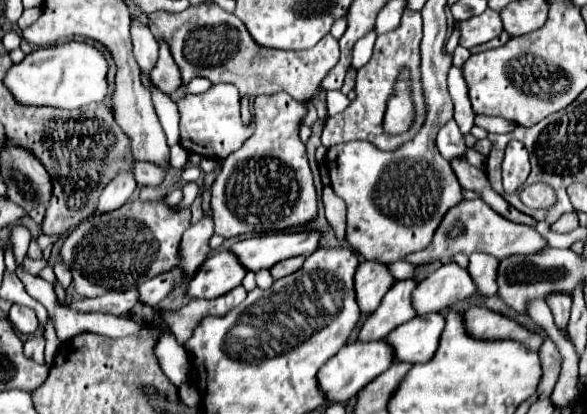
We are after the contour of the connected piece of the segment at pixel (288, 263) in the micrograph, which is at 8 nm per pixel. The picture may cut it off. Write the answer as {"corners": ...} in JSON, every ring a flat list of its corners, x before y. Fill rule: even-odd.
{"corners":[[298,256,298,258,286,258,282,262,278,262,276,266,270,268,270,274,278,280,278,278,284,278,288,274,292,274,294,270,300,270,302,268,302,262,304,262,304,256]]}

